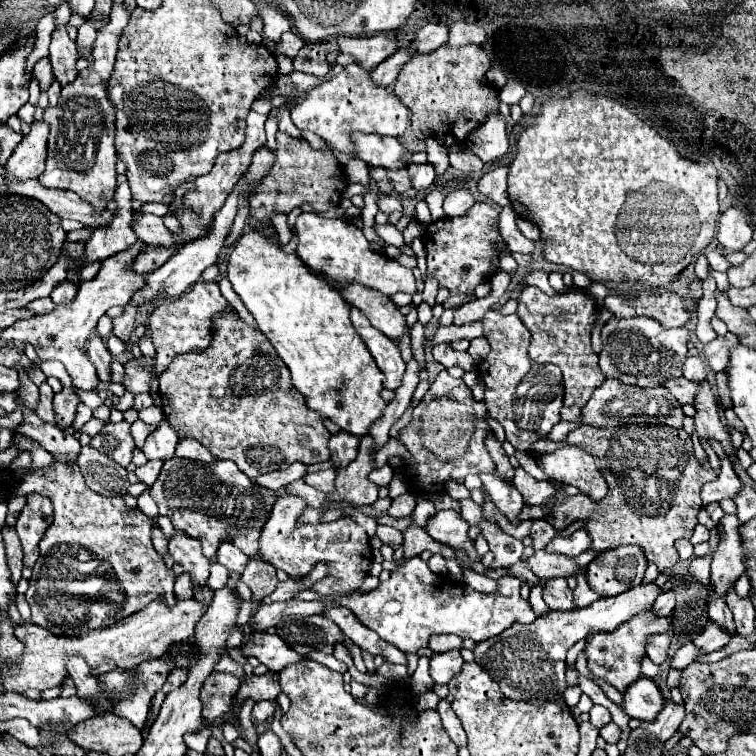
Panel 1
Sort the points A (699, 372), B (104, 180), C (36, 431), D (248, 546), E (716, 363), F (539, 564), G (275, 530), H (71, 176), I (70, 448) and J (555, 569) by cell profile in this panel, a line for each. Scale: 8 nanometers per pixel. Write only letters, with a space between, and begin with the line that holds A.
A
B H
C I
D
E
F J
G

